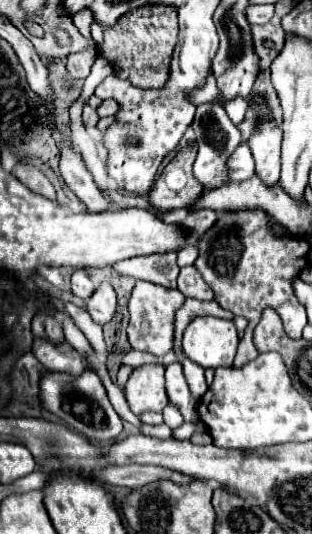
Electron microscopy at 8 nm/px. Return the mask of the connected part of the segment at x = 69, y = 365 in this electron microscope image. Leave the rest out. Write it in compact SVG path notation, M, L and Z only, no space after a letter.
M39 337L33 339L33 355L43 363L47 371L61 371L71 375L81 375L85 369L83 357L67 343L53 345L51 341L41 341Z

